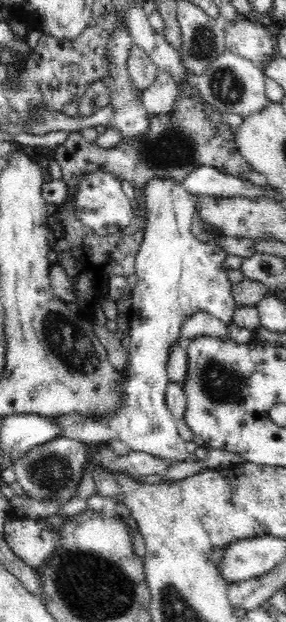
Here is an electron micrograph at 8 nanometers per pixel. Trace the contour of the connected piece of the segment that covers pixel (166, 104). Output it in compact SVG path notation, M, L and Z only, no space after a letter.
M158 70L154 83L143 91L141 100L150 115L171 114L174 112L178 97L180 94L178 94L178 86L174 78L170 77L170 73Z

